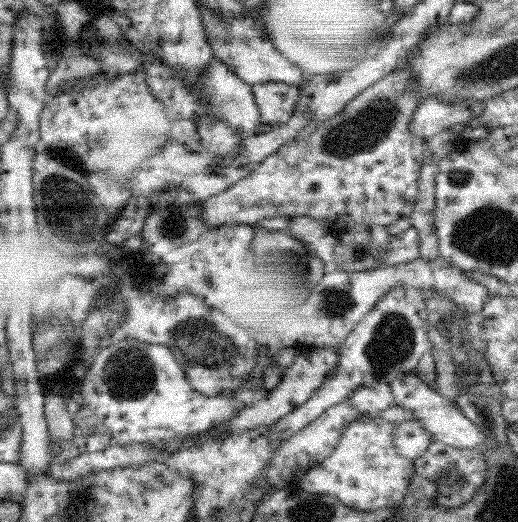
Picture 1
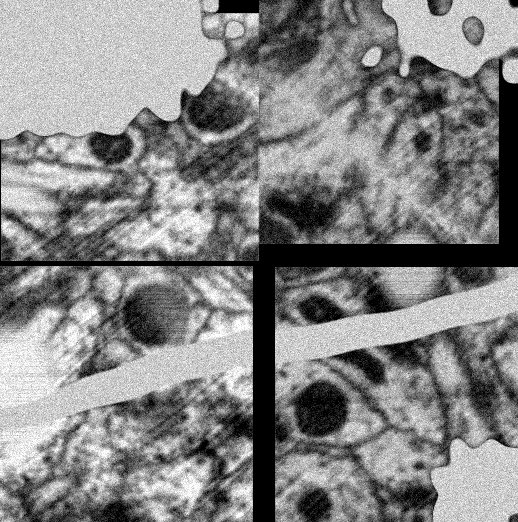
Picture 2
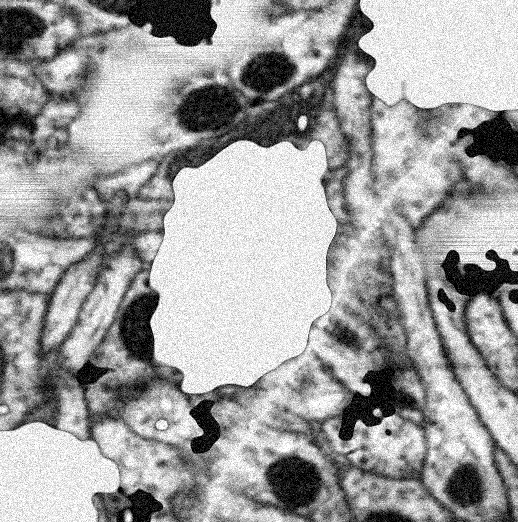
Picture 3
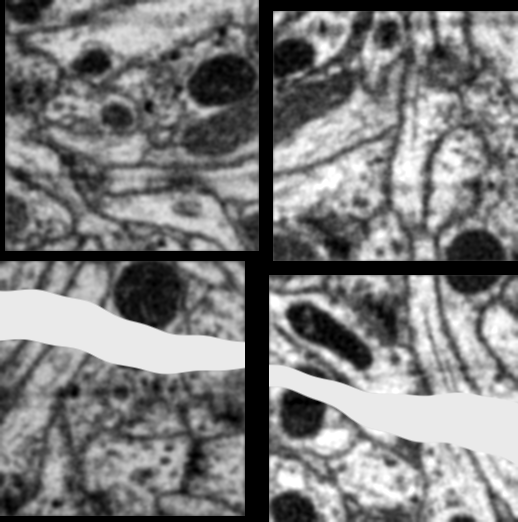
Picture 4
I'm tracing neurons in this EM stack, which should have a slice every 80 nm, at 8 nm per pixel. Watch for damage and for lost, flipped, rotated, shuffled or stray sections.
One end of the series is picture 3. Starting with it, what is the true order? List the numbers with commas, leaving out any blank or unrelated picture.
3, 4, 2, 1

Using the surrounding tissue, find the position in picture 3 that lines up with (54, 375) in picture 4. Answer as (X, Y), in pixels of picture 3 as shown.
(70, 367)

